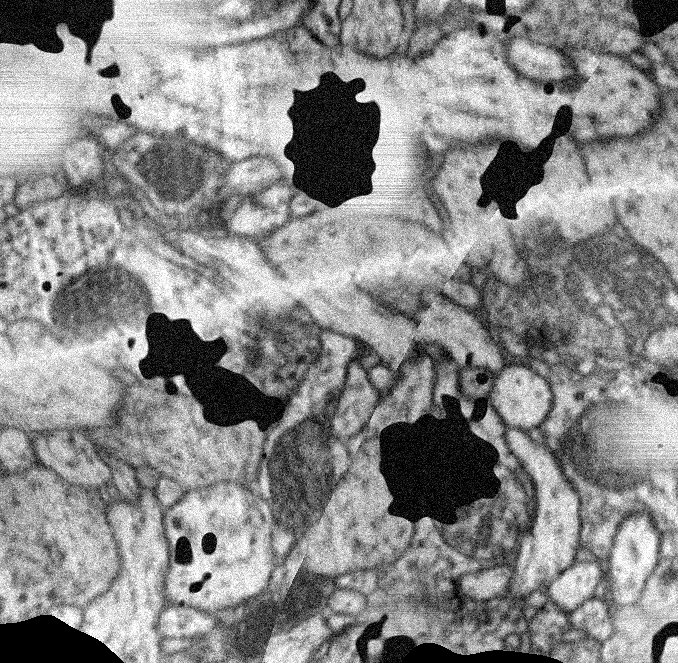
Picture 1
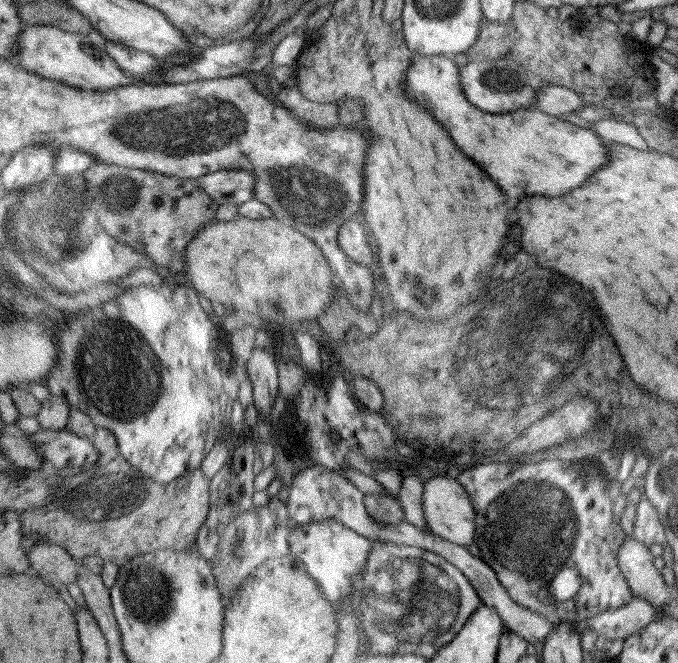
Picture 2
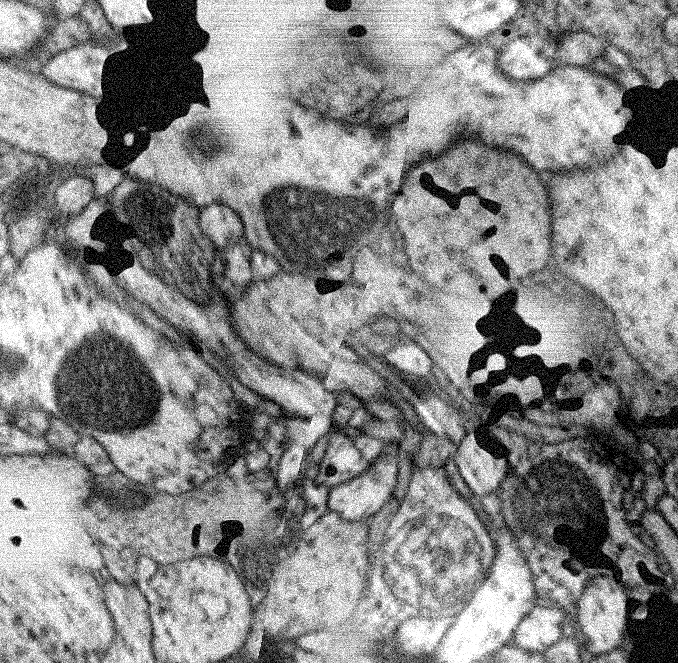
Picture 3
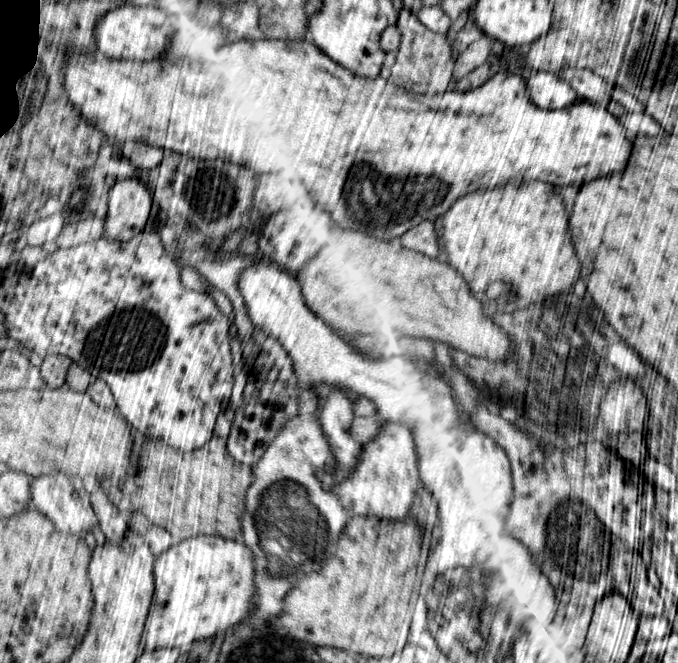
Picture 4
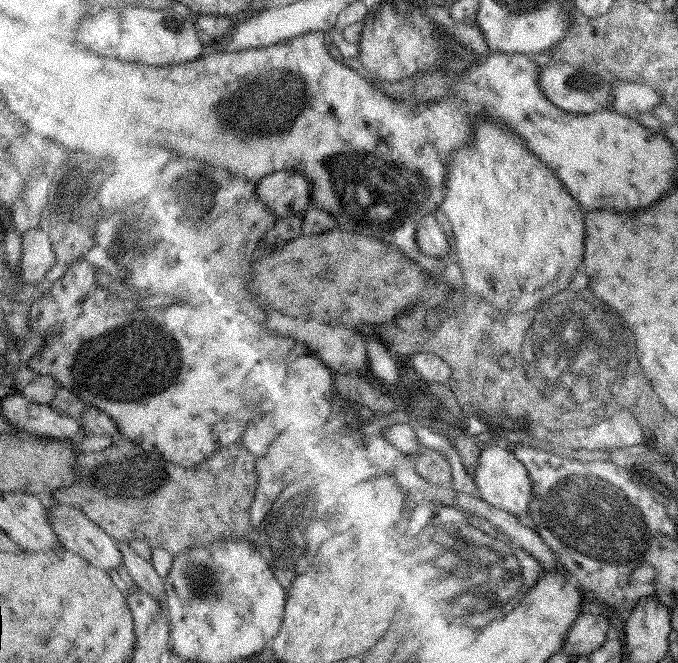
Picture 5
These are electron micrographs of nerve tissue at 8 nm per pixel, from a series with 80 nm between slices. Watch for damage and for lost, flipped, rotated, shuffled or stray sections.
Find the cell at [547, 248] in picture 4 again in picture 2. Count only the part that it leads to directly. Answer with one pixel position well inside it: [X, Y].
[440, 223]

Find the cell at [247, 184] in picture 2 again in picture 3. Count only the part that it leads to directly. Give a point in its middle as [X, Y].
[222, 225]

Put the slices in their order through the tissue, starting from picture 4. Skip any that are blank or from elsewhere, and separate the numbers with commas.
4, 1, 3, 5, 2

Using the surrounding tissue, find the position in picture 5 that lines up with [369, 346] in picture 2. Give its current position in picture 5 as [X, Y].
[442, 324]

